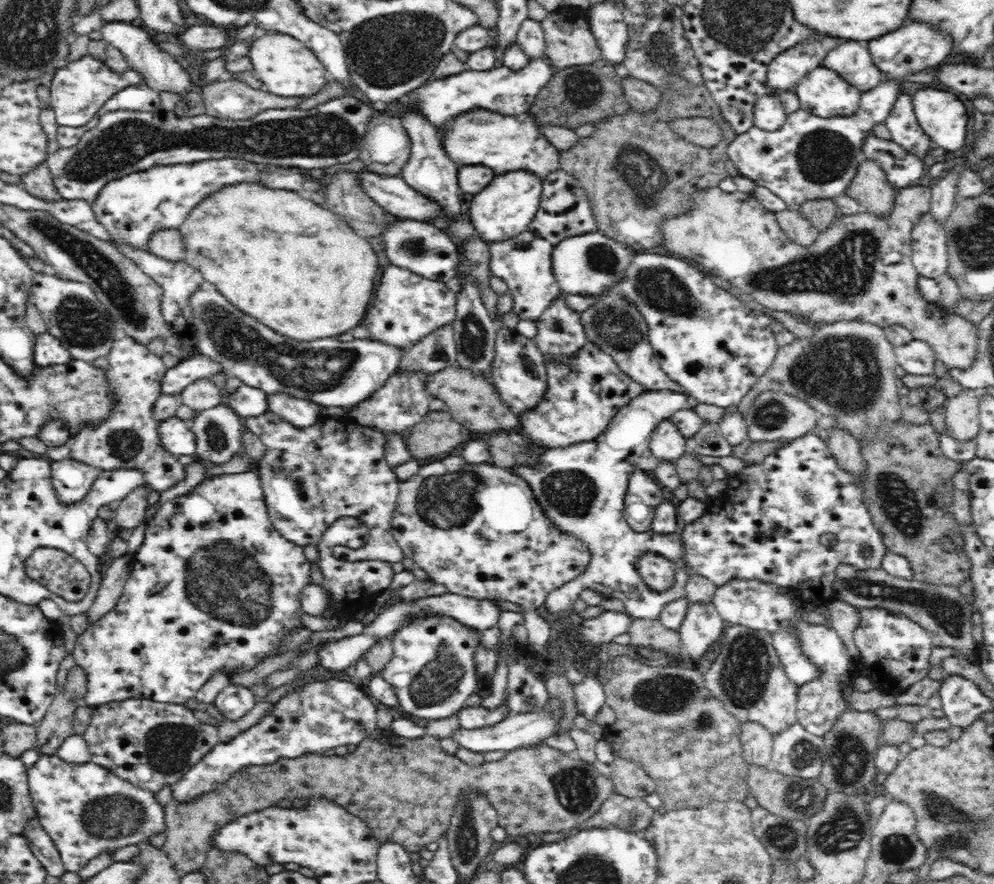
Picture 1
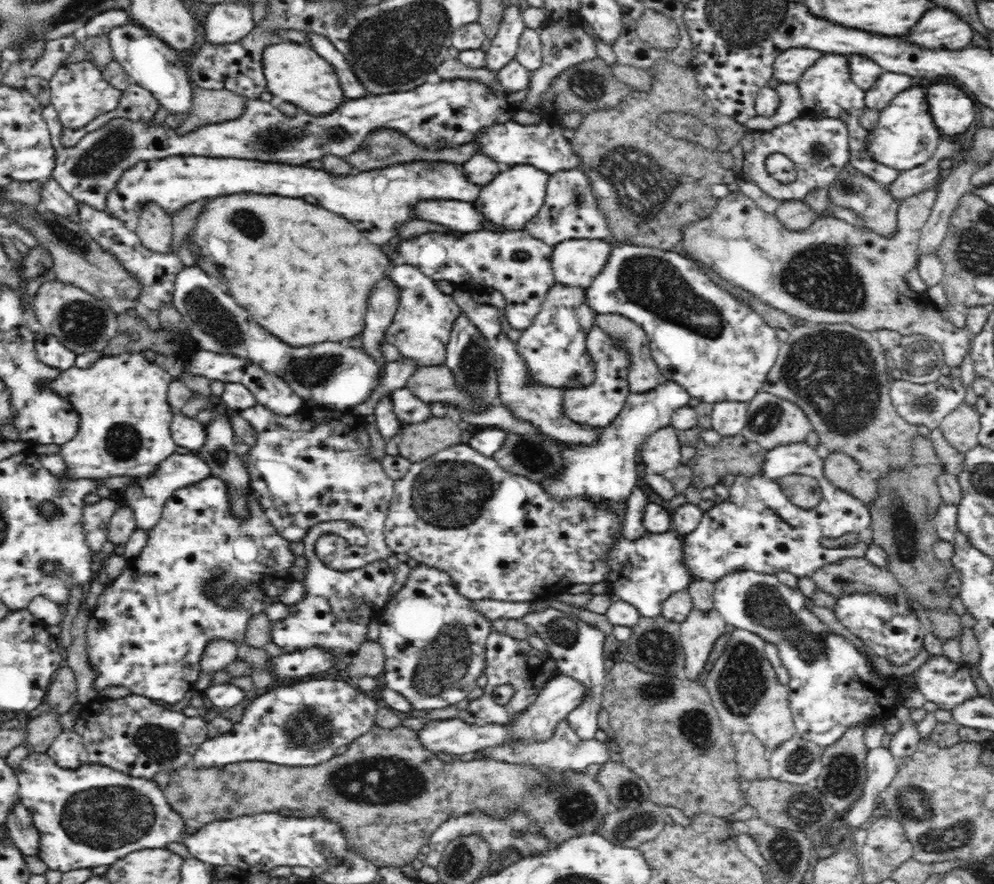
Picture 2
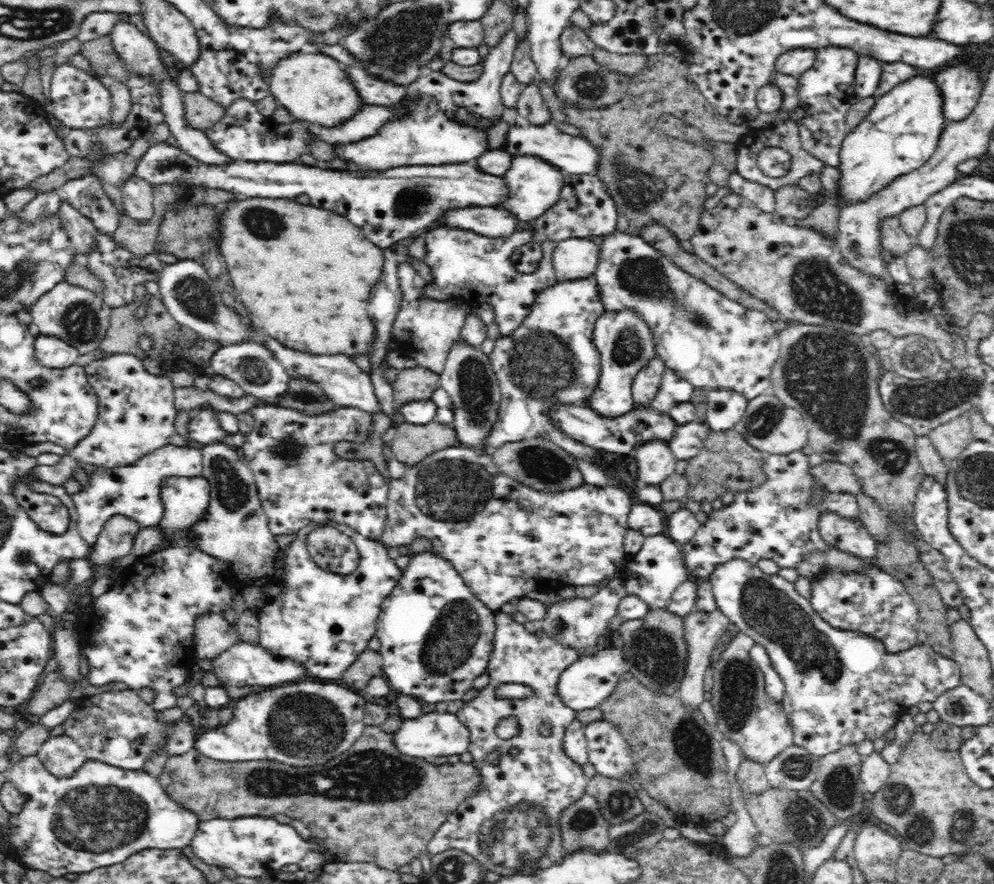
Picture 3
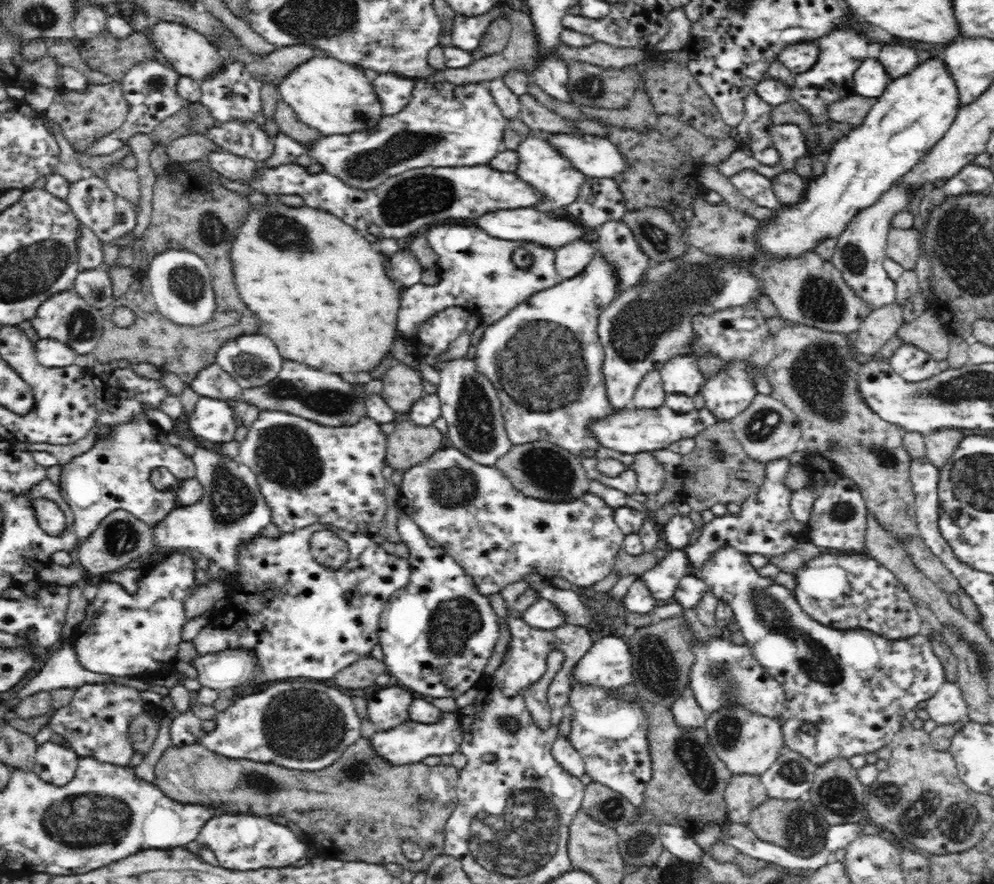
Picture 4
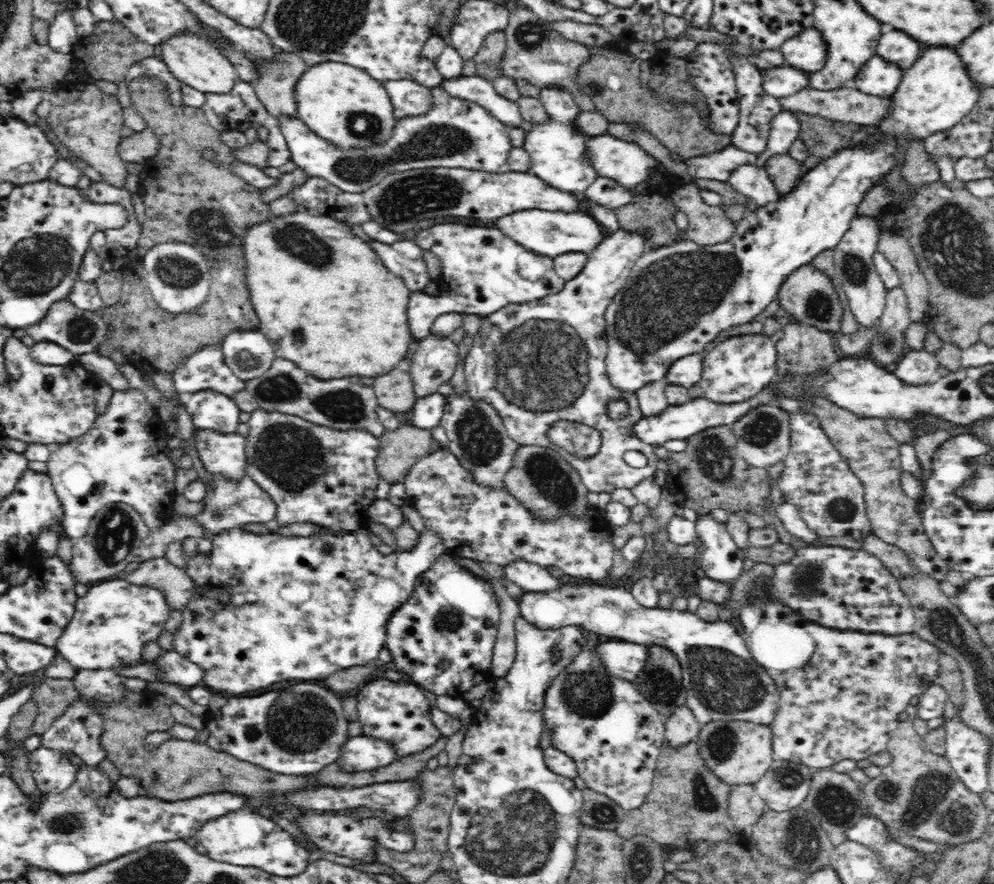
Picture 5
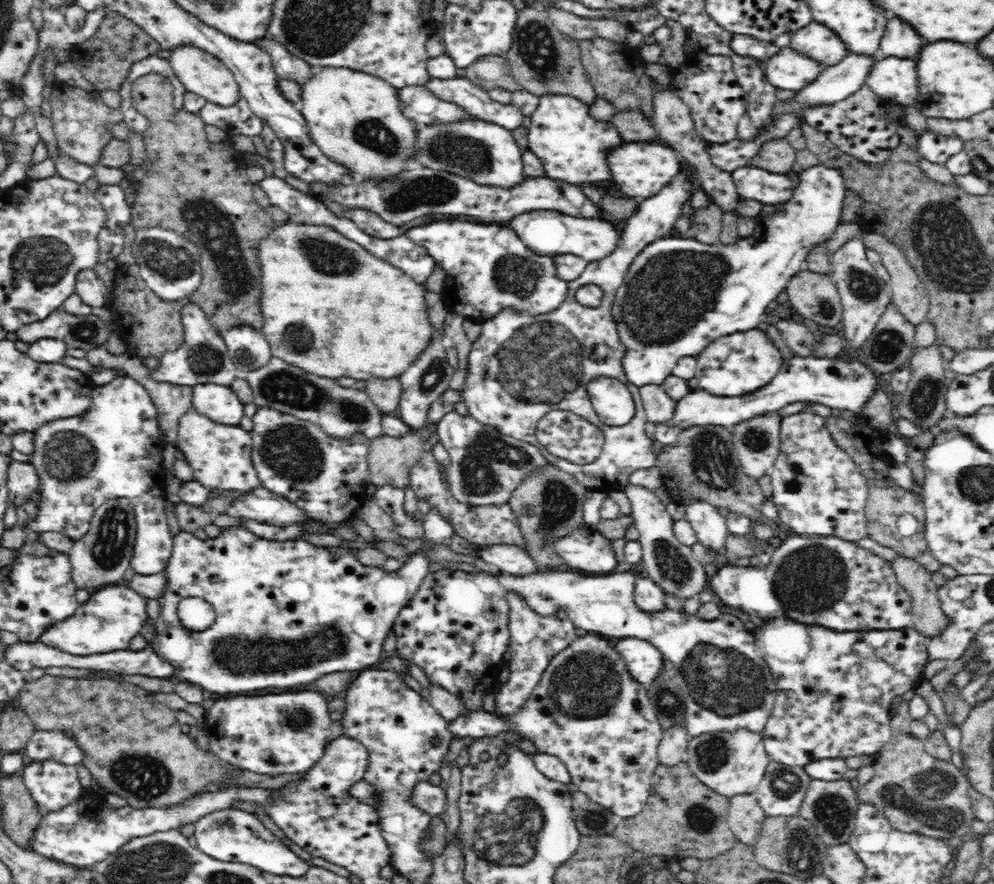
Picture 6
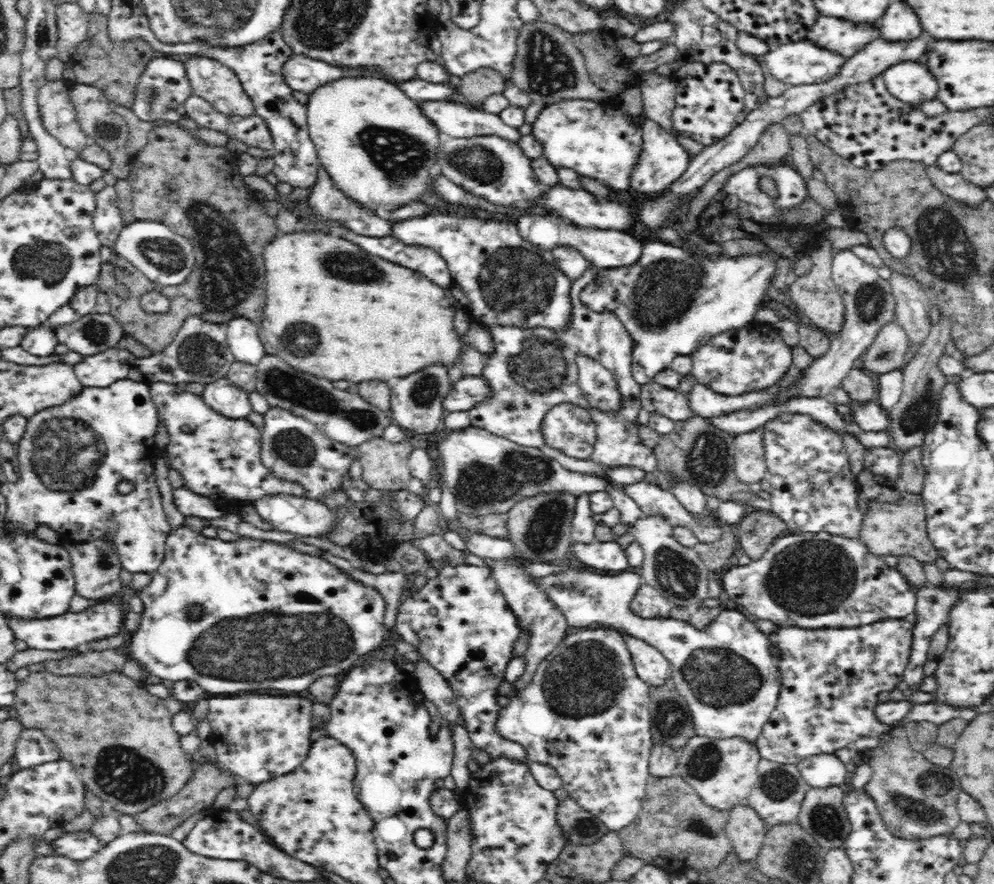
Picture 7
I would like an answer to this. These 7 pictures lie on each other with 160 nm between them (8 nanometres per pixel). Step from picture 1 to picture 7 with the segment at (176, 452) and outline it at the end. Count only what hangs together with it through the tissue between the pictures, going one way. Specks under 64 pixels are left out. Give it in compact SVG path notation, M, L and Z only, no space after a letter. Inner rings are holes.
M229 379L209 383L201 397L205 404L228 418L247 418L253 411L248 392L234 385Z

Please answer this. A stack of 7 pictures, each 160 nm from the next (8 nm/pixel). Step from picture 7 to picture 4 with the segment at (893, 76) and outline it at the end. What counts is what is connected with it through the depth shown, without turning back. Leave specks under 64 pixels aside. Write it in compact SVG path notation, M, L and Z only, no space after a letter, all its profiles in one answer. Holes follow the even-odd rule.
M867 58L854 73L855 92L860 96L878 98L889 85L890 78L878 58Z

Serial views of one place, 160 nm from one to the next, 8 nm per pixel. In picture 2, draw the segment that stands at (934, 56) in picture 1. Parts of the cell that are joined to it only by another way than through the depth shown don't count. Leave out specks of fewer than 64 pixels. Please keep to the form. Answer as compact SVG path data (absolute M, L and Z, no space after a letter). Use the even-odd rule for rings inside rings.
M944 8L928 10L906 34L904 42L922 50L958 51L978 42L969 24Z

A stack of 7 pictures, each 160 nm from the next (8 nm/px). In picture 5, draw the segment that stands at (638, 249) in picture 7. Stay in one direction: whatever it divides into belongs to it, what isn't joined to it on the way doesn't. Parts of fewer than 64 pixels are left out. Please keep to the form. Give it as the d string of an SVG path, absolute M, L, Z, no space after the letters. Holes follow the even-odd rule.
M538 209L521 210L496 219L494 226L527 250L552 259L570 252L590 254L605 238L602 226L587 211L582 210L573 213Z

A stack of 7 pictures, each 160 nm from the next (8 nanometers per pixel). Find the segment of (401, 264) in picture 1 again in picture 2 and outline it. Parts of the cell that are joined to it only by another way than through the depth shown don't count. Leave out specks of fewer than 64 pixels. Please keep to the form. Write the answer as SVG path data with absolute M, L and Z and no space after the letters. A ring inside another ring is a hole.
M490 227L465 233L464 236L452 236L428 231L398 242L398 261L414 266L420 273L434 281L446 280L457 288L468 288L472 292L481 287L482 290L498 290L505 298L504 318L512 328L523 331L540 313L546 294L557 284L551 268L553 247L534 238L525 228L514 231L496 231Z

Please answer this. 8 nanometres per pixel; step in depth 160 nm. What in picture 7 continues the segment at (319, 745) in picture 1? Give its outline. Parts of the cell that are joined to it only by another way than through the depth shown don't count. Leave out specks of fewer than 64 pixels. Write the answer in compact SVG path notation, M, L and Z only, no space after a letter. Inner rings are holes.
M248 694L240 698L207 699L205 719L212 728L208 741L216 749L222 767L243 782L261 784L292 773L306 760L312 746L312 702L308 698Z

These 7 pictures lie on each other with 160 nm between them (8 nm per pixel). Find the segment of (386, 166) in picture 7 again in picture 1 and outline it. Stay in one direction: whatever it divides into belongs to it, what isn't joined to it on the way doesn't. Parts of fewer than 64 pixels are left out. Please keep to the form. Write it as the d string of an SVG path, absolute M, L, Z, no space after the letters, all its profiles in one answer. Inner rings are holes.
M260 32L250 41L248 59L262 88L284 98L315 95L328 81L325 66L300 39L291 34Z

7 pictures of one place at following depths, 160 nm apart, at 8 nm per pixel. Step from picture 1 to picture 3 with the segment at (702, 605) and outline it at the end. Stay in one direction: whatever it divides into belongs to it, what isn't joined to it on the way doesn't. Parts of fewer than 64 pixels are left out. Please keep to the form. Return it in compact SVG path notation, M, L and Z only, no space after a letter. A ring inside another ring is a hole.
M718 609L712 612L692 611L683 617L684 640L686 643L687 657L685 664L685 675L681 680L678 694L680 699L684 701L684 705L690 707L699 707L704 701L704 685L703 680L706 676L706 670L710 666L710 656L716 648L716 642L720 640L720 636L730 630L730 622Z

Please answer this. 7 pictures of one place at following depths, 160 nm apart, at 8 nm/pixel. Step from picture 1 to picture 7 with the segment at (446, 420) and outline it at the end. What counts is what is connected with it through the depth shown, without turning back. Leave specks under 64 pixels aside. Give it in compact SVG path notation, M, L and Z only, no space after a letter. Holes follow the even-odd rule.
M384 437L366 440L358 447L358 460L362 468L362 480L381 491L407 488L411 472L408 456L412 452L409 440L393 443Z

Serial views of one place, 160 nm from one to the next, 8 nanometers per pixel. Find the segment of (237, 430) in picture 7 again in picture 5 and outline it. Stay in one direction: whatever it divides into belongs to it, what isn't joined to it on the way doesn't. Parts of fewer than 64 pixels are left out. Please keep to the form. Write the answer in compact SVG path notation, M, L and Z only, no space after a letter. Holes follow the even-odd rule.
M196 429L190 442L195 444L204 468L228 481L245 477L245 436L234 433L222 434L209 429Z

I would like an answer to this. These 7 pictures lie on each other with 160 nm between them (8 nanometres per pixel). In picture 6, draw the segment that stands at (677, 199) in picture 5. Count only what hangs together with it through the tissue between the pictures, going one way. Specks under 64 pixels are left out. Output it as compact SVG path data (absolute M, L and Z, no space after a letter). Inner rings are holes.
M714 202L694 211L695 226L691 235L703 244L719 243L723 210Z

